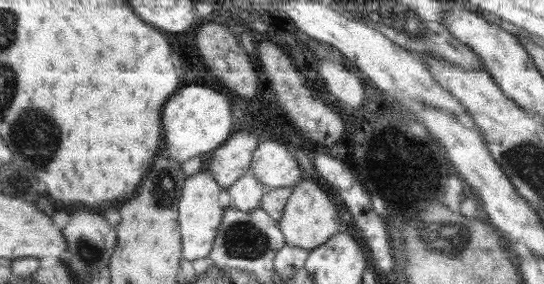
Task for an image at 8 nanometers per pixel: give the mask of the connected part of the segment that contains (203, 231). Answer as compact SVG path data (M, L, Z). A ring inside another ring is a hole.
M210 172L196 173L186 180L182 200L178 206L184 249L183 258L190 262L200 258L208 260L213 252L217 234L227 212L227 208L220 204L220 194L222 194L222 185L214 179L214 175Z

